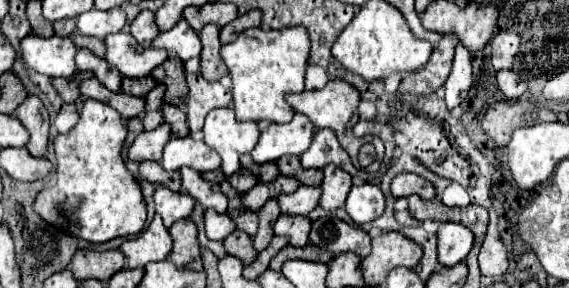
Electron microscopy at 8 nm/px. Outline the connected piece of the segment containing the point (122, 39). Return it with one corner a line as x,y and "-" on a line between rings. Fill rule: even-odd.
111,34
105,38
107,42
107,60
113,64
123,76
141,78
151,74
153,68
167,60
167,52
159,48
143,48
135,42
131,34

